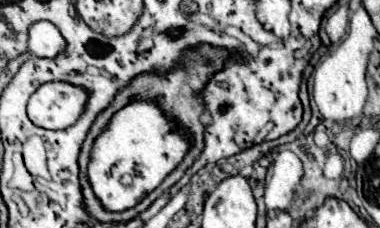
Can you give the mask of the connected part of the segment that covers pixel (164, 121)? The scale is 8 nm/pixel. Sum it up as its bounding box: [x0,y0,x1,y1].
[88,102,190,210]

